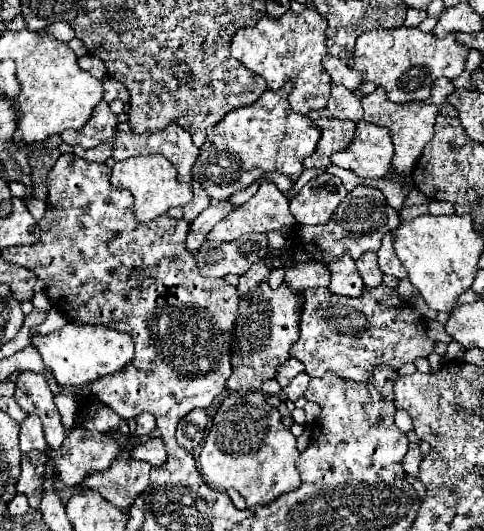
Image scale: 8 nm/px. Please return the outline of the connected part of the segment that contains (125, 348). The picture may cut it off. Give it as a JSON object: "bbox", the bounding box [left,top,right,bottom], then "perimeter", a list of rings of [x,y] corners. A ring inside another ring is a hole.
{"bbox":[30,324,134,386],"perimeter":[[[66,324],[64,328],[52,332],[52,334],[34,334],[30,342],[42,356],[44,366],[52,370],[54,378],[62,386],[82,386],[88,382],[94,382],[102,376],[114,374],[122,370],[126,364],[130,364],[134,356],[134,342],[128,334],[110,330],[106,326],[78,326],[78,324]]]}

